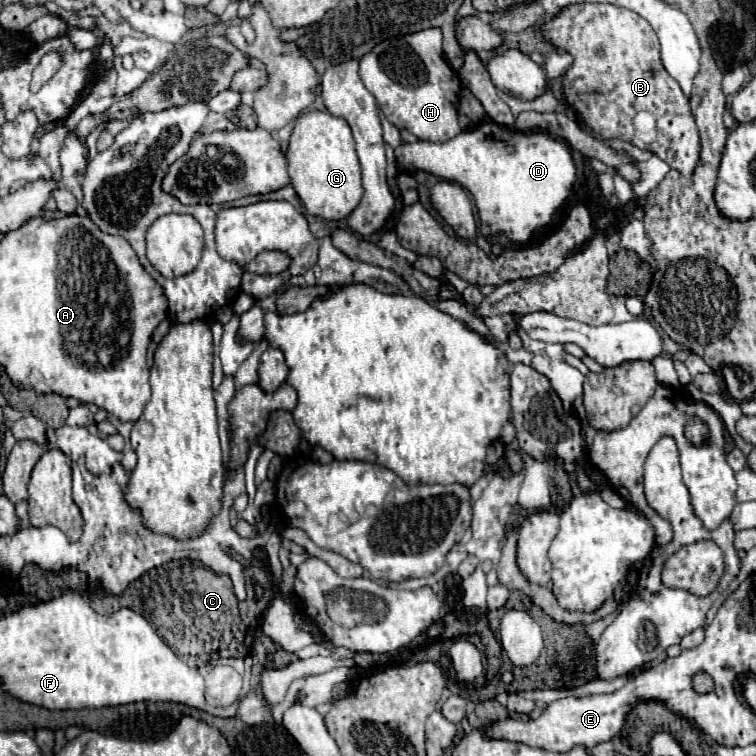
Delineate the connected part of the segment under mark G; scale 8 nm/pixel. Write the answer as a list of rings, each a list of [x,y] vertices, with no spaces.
[[[319,109],[301,113],[295,119],[285,157],[291,185],[303,201],[307,213],[329,221],[341,221],[361,201],[361,169],[355,153],[355,141],[345,119]]]

